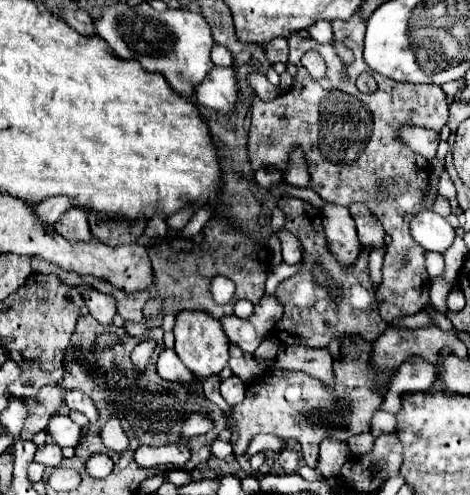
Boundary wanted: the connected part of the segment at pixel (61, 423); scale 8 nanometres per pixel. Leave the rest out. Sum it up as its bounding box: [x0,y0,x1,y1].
[47,414,83,448]

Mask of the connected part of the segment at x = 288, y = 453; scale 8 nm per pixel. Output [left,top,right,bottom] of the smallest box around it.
[279,450,299,472]

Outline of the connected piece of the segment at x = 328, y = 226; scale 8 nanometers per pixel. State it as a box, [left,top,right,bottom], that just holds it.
[321,204,359,266]

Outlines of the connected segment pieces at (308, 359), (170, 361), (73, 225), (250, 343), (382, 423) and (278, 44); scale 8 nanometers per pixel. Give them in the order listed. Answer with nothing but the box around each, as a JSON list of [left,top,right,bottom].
[[275,344,333,384],[157,348,197,384],[55,208,91,240],[221,294,283,354],[371,410,397,438],[267,38,287,64]]

